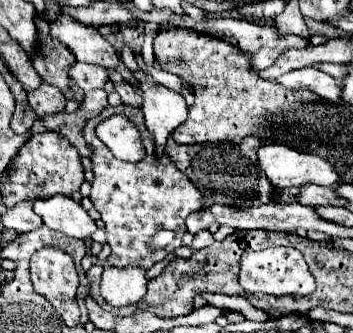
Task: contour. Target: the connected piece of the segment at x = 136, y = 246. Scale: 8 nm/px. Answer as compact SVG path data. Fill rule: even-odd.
M90 118L86 120L84 128L82 128L82 136L84 140L88 142L88 146L92 148L92 170L94 170L94 182L92 182L92 204L94 208L100 212L102 216L102 222L106 226L106 242L110 244L112 248L112 254L108 256L108 264L114 266L114 268L126 268L126 266L138 266L138 268L144 268L148 270L152 264L156 262L162 262L164 258L168 258L174 248L178 248L182 244L182 236L184 236L184 220L192 214L192 212L198 212L204 204L204 194L188 180L188 176L184 176L174 164L172 160L168 160L166 154L158 156L156 154L156 142L152 138L152 134L148 132L146 126L142 126L142 132L144 132L144 146L146 146L146 158L136 162L136 164L130 164L130 162L122 162L118 158L114 158L108 148L104 148L104 144L98 140L98 136L94 134L94 128L96 128L98 120L96 118ZM158 230L172 230L176 234L174 242L168 246L168 248L160 248L160 250L154 250L154 252L148 252L146 248L146 242L150 240L150 236L154 236Z

